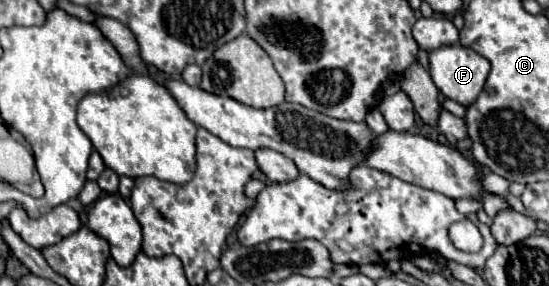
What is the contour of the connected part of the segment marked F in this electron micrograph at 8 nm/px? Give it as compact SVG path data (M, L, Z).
M449 45L449 47L439 47L439 49L431 51L429 53L429 67L431 67L431 79L437 85L437 89L445 97L449 97L465 107L469 107L479 97L479 93L485 87L489 69L491 69L487 59L483 59L479 53L475 53L467 47L461 47L461 45L453 45L453 47Z

